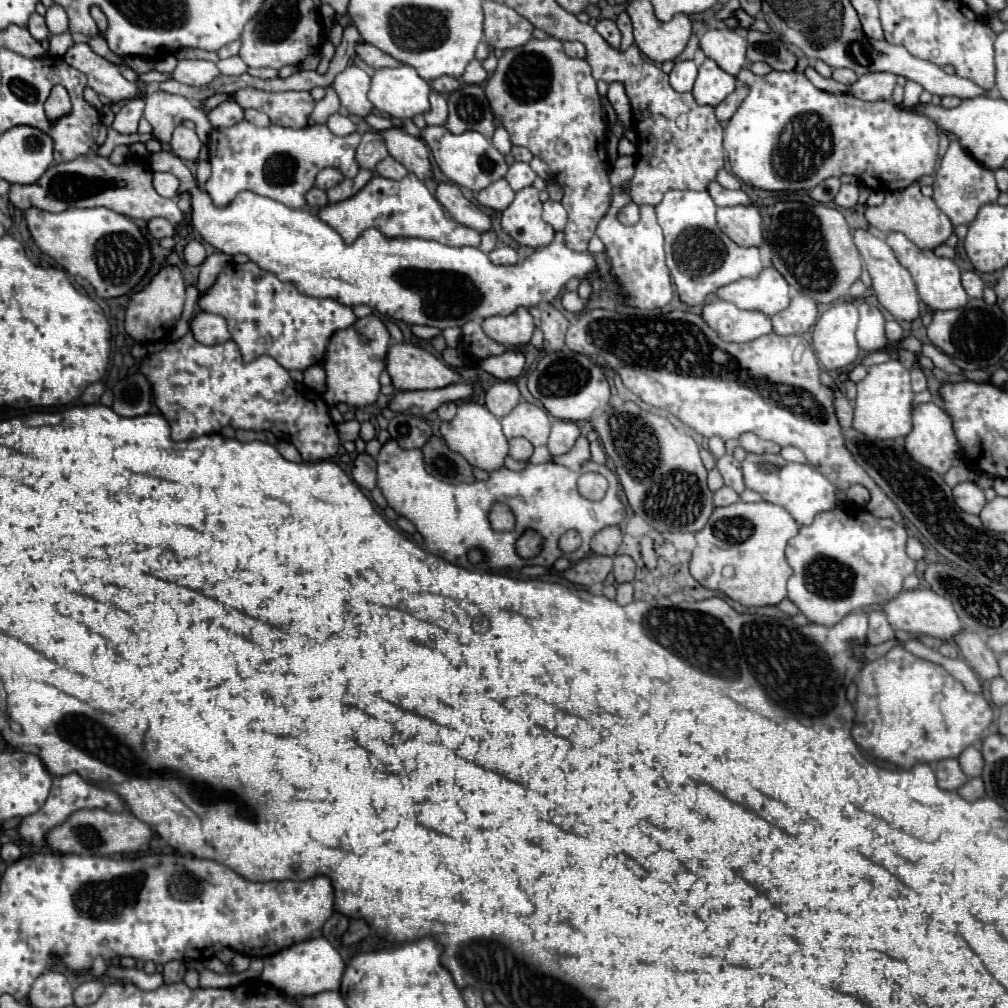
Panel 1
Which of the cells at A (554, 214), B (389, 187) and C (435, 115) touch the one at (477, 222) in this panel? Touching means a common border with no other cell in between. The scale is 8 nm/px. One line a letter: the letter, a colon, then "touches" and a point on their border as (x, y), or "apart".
A: apart
B: touches (454, 218)
C: apart

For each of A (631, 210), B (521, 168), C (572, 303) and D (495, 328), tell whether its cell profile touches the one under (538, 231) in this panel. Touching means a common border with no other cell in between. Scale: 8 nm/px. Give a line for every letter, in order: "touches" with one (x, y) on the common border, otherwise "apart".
A: apart
B: touches (524, 187)
C: apart
D: apart

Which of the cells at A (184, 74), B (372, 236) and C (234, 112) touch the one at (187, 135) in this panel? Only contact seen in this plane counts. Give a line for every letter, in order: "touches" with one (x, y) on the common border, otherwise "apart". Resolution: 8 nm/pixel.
A: apart
B: touches (176, 154)
C: apart

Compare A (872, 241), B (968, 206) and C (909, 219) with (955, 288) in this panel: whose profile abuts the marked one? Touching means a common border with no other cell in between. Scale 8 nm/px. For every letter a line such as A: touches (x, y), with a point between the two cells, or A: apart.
A: touches (905, 268)
B: apart
C: touches (910, 240)

